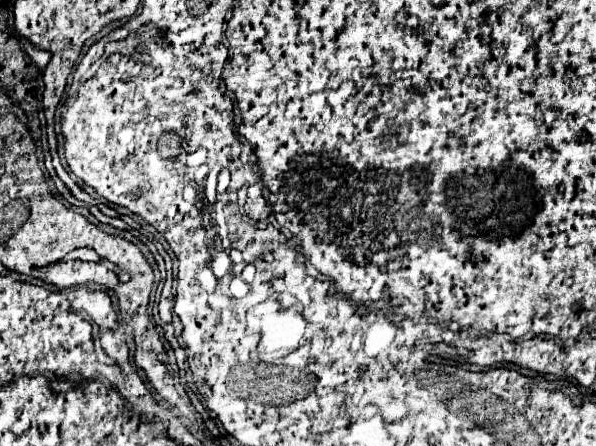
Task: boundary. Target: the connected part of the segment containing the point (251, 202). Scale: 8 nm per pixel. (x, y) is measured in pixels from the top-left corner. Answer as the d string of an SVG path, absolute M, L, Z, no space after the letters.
M250 185L248 187L248 196L244 206L246 214L255 221L264 220L268 214L268 203L265 197L261 194L251 194Z

